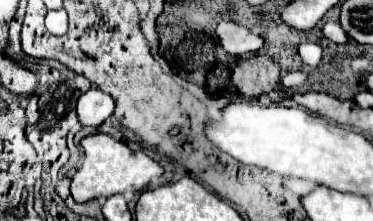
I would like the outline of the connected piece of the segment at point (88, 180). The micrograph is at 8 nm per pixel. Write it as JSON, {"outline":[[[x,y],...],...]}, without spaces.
{"outline":[[[97,133],[89,135],[81,141],[83,151],[85,151],[85,161],[77,169],[71,181],[71,195],[77,203],[85,203],[89,199],[101,199],[117,193],[127,193],[127,191],[143,191],[153,179],[163,175],[163,167],[153,161],[149,155],[143,151],[131,151],[125,143],[115,141],[109,135]]]}

